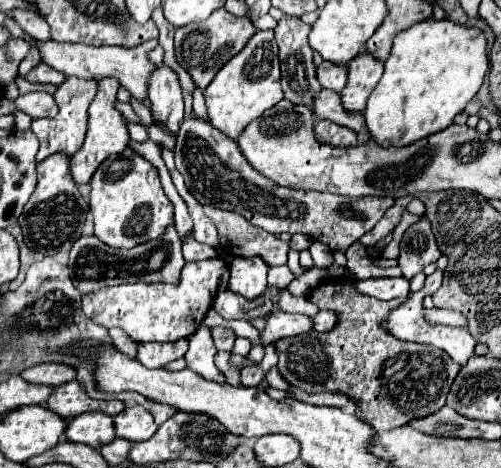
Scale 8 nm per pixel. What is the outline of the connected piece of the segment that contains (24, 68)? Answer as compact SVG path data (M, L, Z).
M32 50L22 62L20 62L20 68L18 68L18 76L24 76L30 68L34 68L36 64L40 62L40 58L38 58L38 50Z

